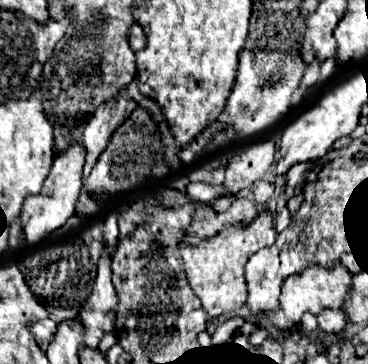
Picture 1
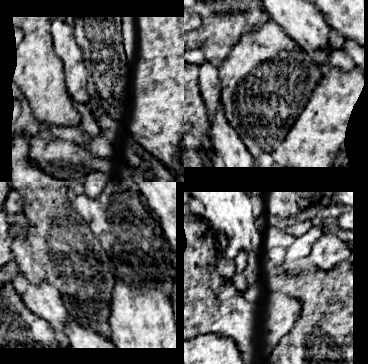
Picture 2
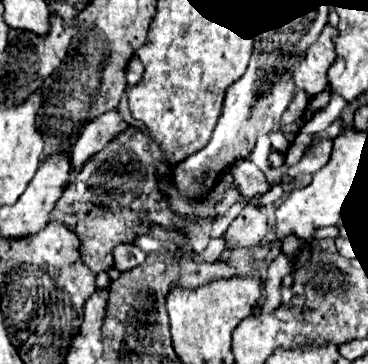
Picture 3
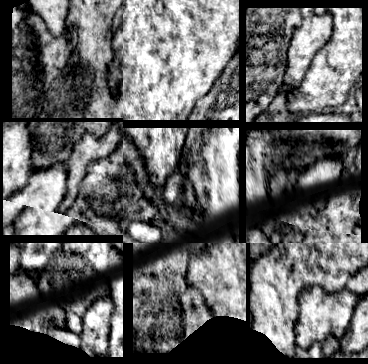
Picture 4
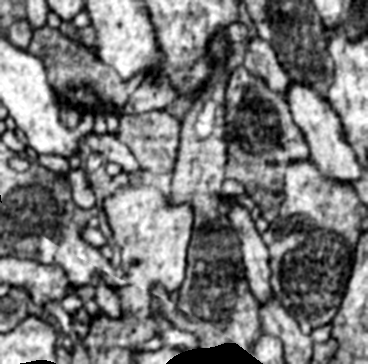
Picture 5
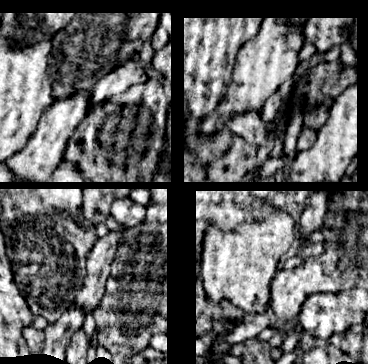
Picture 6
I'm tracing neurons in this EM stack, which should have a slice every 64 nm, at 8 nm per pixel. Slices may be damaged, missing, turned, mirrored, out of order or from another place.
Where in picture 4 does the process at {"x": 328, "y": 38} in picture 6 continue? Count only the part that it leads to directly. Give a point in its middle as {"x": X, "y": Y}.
{"x": 315, "y": 32}

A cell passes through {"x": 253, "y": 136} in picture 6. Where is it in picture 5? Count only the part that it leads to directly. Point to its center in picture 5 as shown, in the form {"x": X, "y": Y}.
{"x": 155, "y": 94}

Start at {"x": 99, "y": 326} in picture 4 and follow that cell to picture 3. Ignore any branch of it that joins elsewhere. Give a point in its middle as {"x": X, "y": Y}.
{"x": 86, "y": 351}

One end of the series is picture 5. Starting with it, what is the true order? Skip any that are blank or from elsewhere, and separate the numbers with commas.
5, 6, 3, 1, 2, 4

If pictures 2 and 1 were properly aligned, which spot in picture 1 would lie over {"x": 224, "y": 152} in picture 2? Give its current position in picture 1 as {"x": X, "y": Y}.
{"x": 103, "y": 326}

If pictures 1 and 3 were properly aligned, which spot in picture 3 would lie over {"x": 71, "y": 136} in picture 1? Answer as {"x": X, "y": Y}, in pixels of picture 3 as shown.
{"x": 55, "y": 159}

